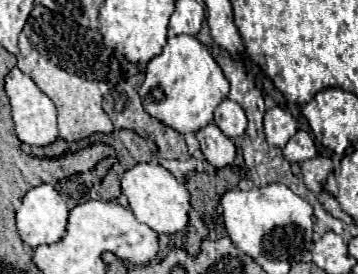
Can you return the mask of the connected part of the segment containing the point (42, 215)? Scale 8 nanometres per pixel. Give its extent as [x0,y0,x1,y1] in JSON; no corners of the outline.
[16,184,68,248]

